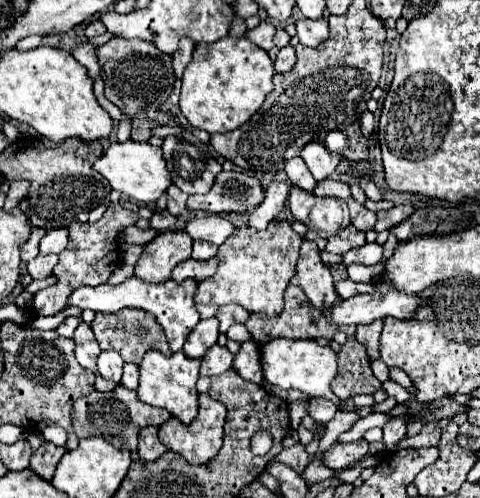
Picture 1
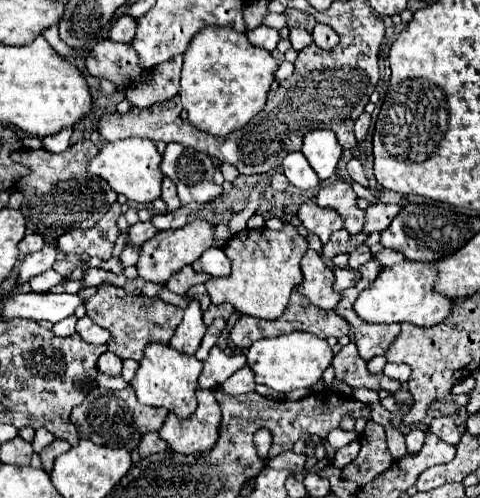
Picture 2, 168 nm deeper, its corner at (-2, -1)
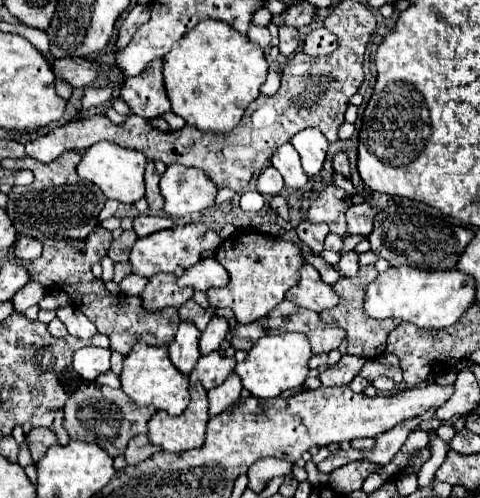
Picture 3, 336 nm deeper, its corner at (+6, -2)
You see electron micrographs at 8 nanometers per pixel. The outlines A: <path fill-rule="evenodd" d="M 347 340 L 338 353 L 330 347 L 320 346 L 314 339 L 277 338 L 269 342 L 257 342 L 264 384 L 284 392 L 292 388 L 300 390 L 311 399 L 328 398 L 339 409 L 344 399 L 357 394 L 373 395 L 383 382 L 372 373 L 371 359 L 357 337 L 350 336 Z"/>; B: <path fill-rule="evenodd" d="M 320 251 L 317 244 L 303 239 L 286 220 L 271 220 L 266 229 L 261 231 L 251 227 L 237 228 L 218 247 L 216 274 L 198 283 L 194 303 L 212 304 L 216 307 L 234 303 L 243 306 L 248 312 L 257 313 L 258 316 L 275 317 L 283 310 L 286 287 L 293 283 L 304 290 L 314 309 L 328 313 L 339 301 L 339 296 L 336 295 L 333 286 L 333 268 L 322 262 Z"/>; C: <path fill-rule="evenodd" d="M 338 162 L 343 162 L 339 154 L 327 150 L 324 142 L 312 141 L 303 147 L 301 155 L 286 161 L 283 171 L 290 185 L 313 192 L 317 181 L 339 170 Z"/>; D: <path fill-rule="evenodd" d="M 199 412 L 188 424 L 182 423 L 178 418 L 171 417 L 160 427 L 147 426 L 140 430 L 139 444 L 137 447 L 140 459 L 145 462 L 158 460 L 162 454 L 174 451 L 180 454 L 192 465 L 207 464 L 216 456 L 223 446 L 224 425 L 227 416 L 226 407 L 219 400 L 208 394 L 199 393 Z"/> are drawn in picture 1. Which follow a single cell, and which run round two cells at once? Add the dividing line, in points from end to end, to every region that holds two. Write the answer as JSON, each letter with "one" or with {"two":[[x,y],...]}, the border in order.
{"A":{"two":[[337,353],[336,370],[329,388],[341,400]]},"B":{"two":[[303,239],[299,243],[295,273],[290,279],[291,282]]},"C":{"two":[[301,155],[300,157],[309,172],[317,180]]},"D":{"two":[[159,427],[157,437],[169,450]]}}

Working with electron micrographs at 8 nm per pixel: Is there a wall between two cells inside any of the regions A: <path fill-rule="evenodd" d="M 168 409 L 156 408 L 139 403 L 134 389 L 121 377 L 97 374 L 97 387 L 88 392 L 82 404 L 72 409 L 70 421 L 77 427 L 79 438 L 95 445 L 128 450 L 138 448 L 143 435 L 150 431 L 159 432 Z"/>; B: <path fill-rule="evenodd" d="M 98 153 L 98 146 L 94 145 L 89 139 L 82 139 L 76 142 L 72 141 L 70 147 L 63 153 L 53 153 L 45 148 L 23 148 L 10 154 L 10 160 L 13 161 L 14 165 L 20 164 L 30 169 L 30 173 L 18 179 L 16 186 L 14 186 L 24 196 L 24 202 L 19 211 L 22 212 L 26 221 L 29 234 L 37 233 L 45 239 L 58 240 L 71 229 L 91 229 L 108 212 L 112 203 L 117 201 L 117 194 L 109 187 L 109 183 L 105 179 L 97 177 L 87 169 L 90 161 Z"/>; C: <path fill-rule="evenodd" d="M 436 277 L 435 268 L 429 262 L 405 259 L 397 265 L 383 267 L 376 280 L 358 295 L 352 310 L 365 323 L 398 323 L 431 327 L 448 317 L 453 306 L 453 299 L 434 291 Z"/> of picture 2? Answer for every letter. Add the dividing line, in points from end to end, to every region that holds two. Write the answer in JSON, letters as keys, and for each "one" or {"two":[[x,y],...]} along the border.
{"A":{"two":[[97,386],[113,390],[128,386]]},"B":"one","C":"one"}

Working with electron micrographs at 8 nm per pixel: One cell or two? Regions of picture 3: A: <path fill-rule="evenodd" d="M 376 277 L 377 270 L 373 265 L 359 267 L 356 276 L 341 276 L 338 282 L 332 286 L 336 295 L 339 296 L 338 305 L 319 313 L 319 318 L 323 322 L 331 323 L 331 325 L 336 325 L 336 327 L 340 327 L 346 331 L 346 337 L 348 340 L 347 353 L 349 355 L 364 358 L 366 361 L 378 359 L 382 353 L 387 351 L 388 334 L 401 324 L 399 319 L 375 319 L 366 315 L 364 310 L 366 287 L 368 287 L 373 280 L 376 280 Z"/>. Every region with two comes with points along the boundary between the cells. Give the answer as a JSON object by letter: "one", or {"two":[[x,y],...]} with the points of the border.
{"A":"one"}

